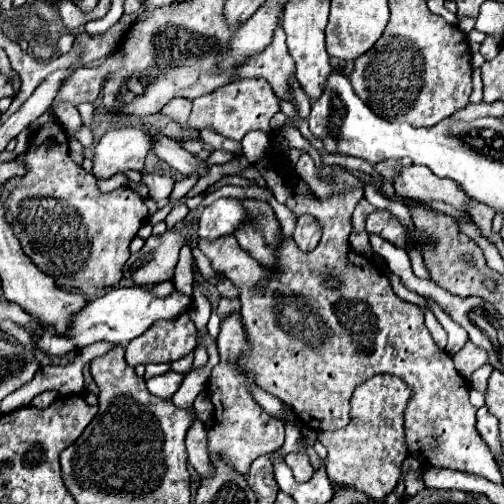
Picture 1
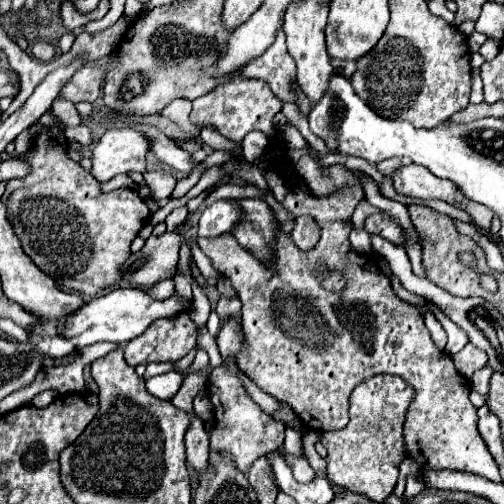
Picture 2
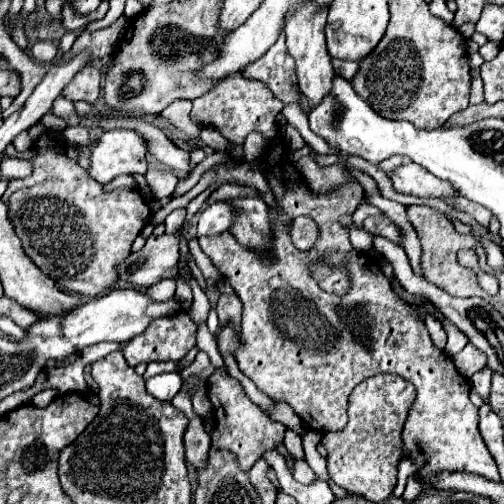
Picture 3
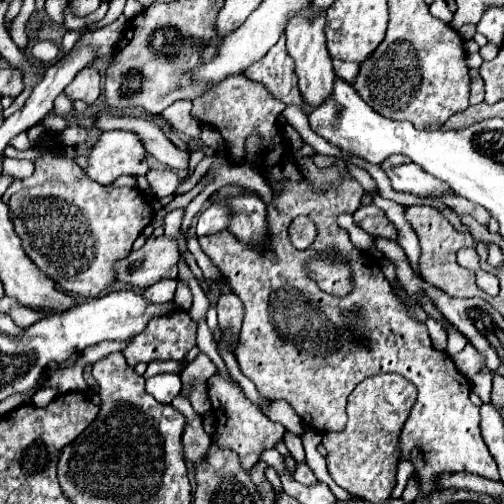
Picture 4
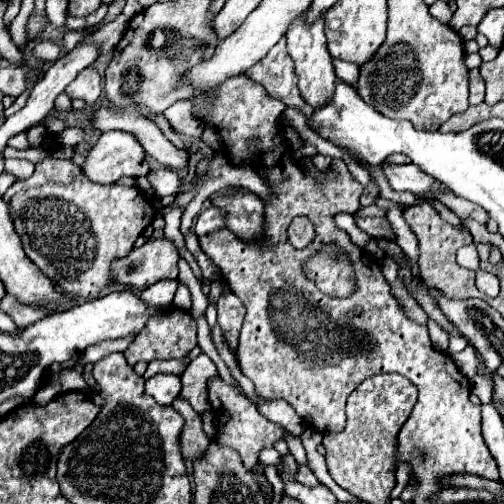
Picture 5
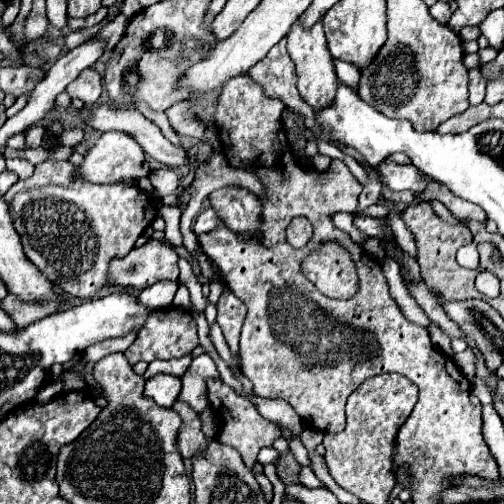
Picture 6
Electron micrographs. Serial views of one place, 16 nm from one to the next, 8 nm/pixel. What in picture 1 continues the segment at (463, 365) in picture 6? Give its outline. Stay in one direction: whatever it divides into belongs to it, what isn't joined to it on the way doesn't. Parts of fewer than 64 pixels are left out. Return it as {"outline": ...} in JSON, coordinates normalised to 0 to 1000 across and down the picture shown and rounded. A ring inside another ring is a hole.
{"outline":[[[933,675],[917,687],[913,698],[905,698],[901,706],[901,722],[905,722],[905,734],[917,750],[933,750],[937,738],[944,730],[952,730],[964,714],[968,714],[968,698],[944,683],[937,683]]]}

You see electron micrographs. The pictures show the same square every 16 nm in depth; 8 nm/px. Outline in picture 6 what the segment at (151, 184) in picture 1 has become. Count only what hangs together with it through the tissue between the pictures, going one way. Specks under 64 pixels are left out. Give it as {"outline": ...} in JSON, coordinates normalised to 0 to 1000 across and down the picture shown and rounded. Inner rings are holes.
{"outline":[[[321,333],[321,337],[306,337],[294,345],[294,357],[302,361],[306,377],[313,381],[313,389],[329,389],[353,377],[357,369],[357,353],[349,345],[349,337],[341,333]]]}

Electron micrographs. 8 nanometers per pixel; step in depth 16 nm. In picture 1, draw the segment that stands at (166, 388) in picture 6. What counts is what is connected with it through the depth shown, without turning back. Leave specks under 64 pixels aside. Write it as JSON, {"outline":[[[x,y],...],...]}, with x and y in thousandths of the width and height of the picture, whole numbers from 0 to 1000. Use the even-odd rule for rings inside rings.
{"outline":[[[329,738],[329,742],[317,742],[317,746],[306,746],[298,750],[290,762],[294,762],[294,774],[317,790],[341,790],[341,782],[357,770],[365,746],[353,742],[353,738]]]}

